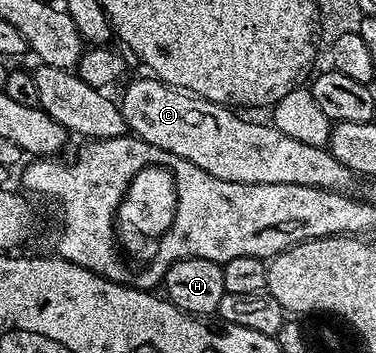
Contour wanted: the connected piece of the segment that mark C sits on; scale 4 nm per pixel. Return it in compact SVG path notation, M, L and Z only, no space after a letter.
M156 77L148 78L135 80L122 93L121 99L119 98L119 106L128 130L136 138L147 141L147 145L155 145L167 153L175 153L175 157L183 157L183 161L191 161L191 165L199 165L199 169L203 169L207 173L211 173L211 177L219 177L223 181L294 183L342 193L348 192L349 186L355 182L353 171L347 169L347 165L335 161L328 146L316 147L307 145L307 141L295 141L295 137L287 137L287 133L283 133L268 122L265 122L266 124L252 123L251 120L241 116L244 114L223 107L220 103L212 103L197 95L191 95L188 91L170 87L169 84L162 83Z

